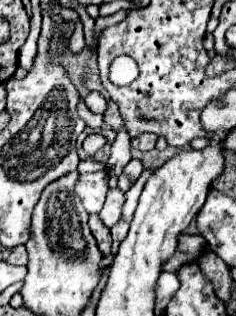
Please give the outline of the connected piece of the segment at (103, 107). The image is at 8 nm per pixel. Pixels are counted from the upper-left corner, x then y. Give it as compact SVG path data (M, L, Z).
M92 91L86 96L85 103L87 107L96 114L104 114L108 107L105 98L96 91Z

